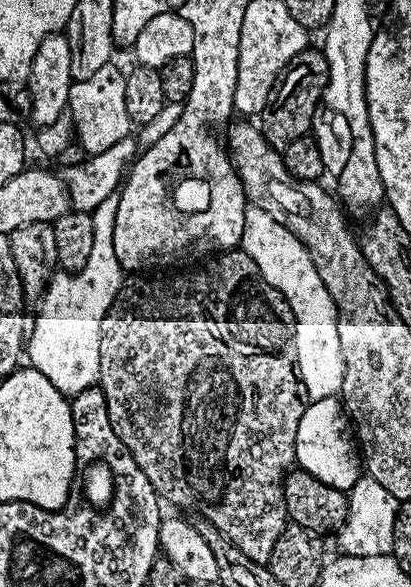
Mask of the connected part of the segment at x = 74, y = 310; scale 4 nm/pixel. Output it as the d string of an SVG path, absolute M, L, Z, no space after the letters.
M113 196L107 198L92 214L94 220L94 248L90 252L90 260L86 260L86 266L75 272L56 272L48 279L48 285L44 287L42 297L39 299L40 311L36 314L36 323L31 323L30 333L26 338L26 358L30 361L31 369L42 372L42 376L46 376L46 380L50 380L50 384L54 384L54 388L58 388L58 392L62 392L65 396L75 396L84 389L95 387L100 380L100 337L102 336L102 320L106 316L106 312L110 308L110 304L114 300L114 296L120 291L122 285L122 271L118 264L118 256L114 256L114 216L118 212L118 197Z

